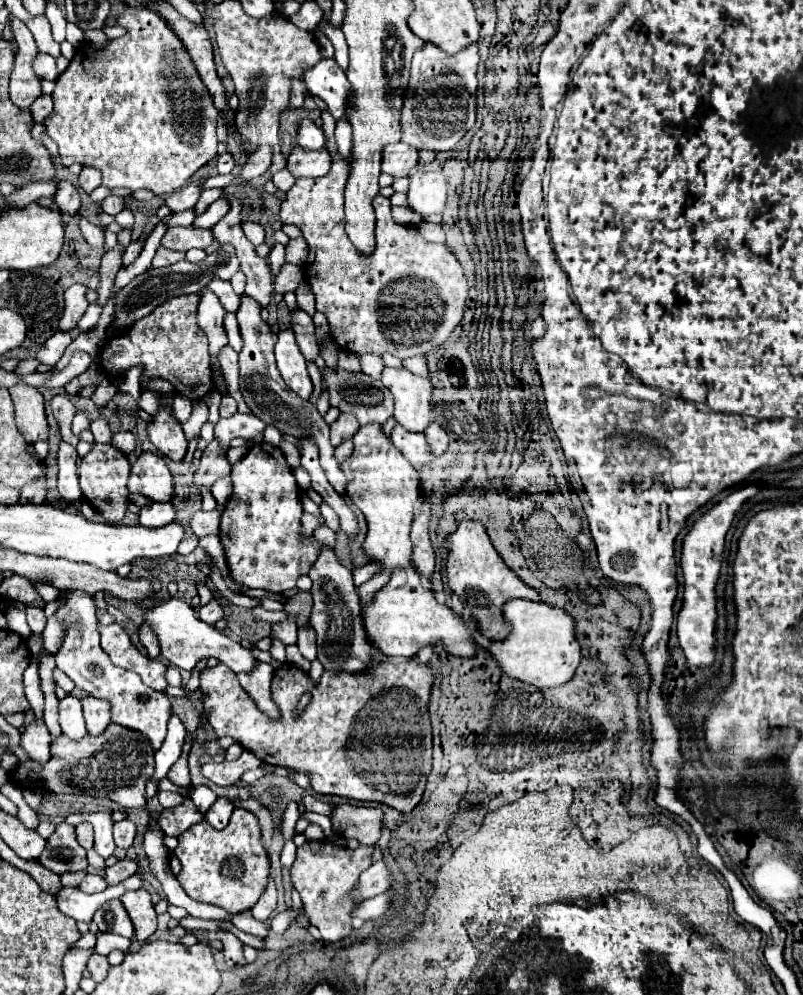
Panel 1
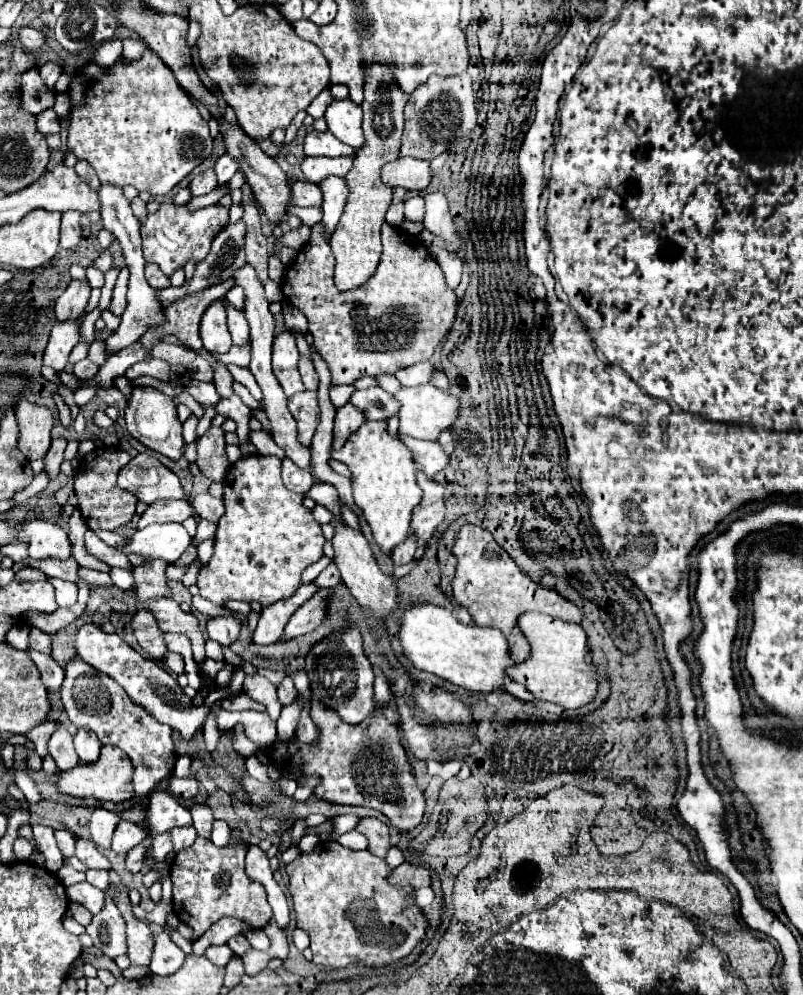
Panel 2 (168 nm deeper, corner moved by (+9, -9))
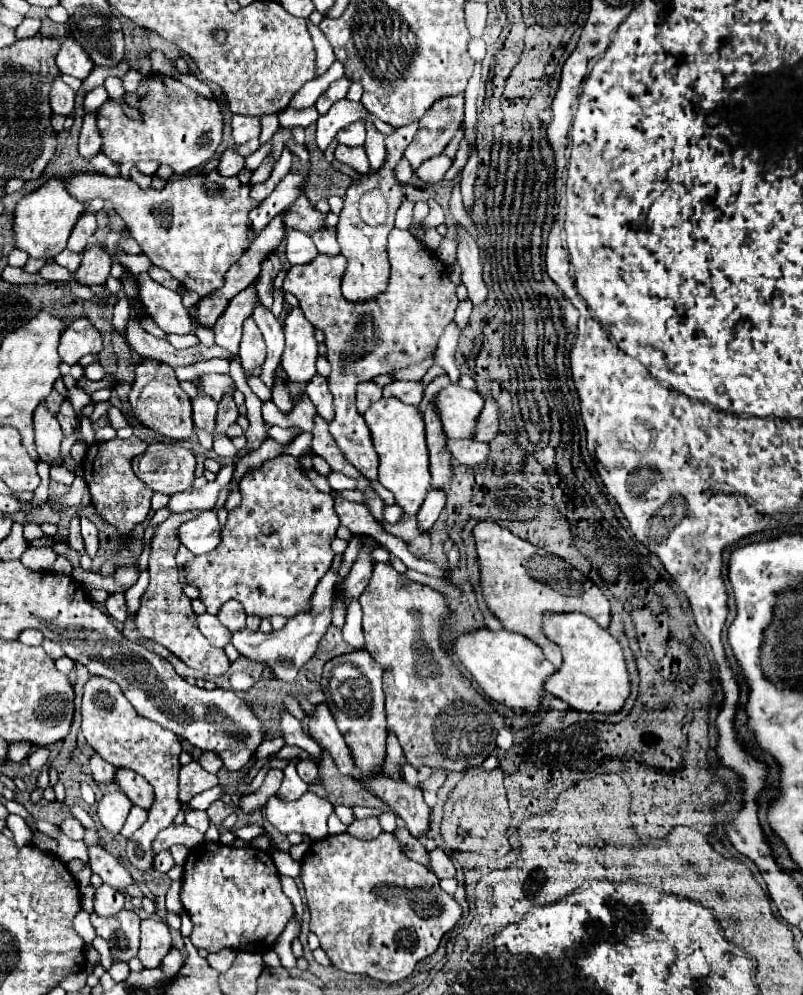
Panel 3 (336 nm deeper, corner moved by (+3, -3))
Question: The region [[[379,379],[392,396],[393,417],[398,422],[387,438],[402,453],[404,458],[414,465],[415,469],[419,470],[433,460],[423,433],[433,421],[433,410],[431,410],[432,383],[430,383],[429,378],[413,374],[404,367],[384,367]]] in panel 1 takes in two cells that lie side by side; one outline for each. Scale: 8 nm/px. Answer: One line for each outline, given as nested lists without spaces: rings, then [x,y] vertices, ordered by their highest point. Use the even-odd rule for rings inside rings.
[[[384,367],[383,386],[393,399],[393,417],[397,424],[412,433],[423,433],[433,421],[429,378],[401,368]]]
[[[396,424],[387,438],[417,470],[433,460],[424,433],[412,433]]]

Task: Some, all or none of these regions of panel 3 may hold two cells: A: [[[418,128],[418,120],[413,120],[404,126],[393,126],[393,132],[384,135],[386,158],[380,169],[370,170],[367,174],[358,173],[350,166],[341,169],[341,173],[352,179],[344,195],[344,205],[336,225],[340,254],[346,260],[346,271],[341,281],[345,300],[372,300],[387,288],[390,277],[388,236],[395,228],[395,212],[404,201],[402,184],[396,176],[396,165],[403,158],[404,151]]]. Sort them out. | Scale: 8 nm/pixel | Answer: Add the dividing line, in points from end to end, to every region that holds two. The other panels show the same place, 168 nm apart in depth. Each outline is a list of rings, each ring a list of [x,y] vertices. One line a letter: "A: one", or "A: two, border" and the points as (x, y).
A: one

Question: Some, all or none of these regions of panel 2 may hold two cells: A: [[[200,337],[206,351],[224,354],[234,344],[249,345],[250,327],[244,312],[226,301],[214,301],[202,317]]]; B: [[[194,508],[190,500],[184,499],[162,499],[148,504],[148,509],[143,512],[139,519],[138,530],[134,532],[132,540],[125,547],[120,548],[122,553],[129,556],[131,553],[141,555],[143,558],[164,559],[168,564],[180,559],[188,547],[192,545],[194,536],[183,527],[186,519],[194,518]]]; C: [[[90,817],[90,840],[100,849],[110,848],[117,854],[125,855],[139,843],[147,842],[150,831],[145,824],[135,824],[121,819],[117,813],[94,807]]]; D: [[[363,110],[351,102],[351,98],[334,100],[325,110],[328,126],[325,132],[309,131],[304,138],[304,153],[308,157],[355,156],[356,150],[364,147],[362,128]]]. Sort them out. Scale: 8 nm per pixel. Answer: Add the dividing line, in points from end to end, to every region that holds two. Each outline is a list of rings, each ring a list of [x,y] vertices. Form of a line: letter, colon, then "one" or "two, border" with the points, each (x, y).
A: two, border (227, 303), (225, 305), (226, 324), (233, 344)
B: two, border (182, 524), (178, 522), (155, 522), (138, 530)
C: two, border (121, 819), (114, 828), (110, 847)
D: two, border (328, 130), (342, 140), (355, 150)

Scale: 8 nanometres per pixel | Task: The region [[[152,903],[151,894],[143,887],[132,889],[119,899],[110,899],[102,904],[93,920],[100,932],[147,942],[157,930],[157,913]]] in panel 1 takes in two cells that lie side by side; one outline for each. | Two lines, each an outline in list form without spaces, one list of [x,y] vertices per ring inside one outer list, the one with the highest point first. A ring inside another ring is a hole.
[[[141,887],[127,891],[119,900],[130,915],[134,925],[134,937],[140,943],[149,941],[153,932],[157,930],[157,913],[155,905],[152,904],[151,894]]]
[[[110,899],[102,904],[96,910],[93,920],[100,932],[118,934],[128,939],[134,937],[134,925],[119,899]]]

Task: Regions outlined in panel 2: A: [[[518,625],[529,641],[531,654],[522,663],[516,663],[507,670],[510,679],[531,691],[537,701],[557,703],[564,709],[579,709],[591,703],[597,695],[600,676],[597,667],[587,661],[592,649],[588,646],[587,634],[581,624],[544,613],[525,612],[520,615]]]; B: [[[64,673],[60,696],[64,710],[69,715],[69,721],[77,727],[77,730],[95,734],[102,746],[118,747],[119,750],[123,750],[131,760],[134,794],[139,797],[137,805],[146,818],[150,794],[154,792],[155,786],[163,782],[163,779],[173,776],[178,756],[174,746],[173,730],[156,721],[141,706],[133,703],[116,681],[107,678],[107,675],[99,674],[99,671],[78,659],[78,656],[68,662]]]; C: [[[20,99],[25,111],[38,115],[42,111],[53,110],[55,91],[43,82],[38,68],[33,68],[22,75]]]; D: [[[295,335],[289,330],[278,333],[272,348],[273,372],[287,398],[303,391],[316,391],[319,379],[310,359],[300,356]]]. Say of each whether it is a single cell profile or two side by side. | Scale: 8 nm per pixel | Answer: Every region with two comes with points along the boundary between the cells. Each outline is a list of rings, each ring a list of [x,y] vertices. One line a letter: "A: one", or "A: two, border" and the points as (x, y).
A: one
B: one
C: one
D: two, border (300, 356), (297, 367), (306, 390)

